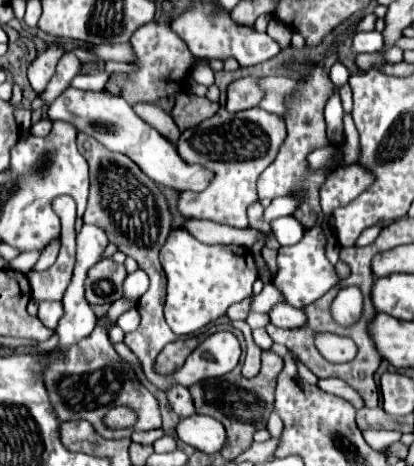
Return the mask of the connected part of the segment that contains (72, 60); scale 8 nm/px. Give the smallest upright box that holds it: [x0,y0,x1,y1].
[38,52,82,106]

